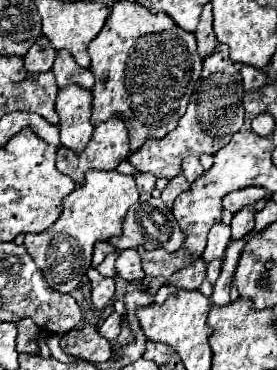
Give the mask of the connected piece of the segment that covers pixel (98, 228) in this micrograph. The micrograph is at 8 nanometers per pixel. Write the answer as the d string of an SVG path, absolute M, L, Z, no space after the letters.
M92 169L86 173L86 183L76 187L74 193L62 201L62 213L58 221L44 233L26 235L24 245L34 263L44 273L50 289L58 293L72 293L82 283L82 277L92 265L94 245L122 233L124 217L138 197L140 193L136 189L134 177L122 175L118 171Z

